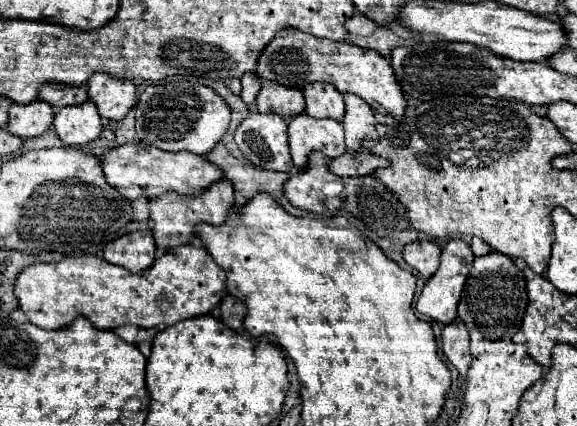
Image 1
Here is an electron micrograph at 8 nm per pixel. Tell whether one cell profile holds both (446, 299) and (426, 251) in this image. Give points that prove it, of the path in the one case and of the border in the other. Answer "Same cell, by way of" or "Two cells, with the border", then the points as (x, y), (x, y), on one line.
Two cells, with the border (425, 281), (428, 281), (436, 273), (436, 270), (440, 265), (440, 254), (442, 244)

